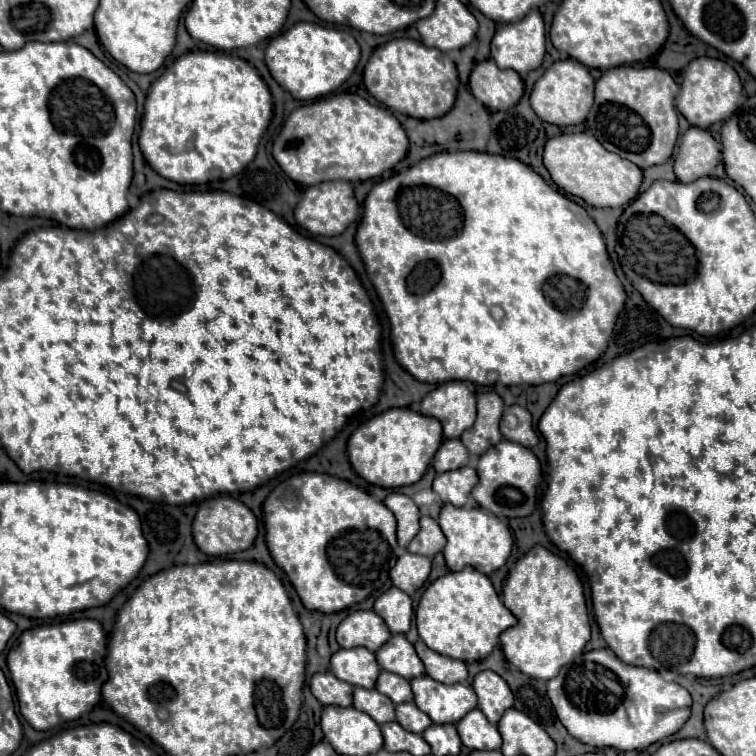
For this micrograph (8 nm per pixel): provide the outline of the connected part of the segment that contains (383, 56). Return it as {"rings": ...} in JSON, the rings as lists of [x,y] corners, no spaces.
{"rings":[[[395,38],[375,48],[363,70],[363,84],[367,92],[387,108],[411,118],[429,120],[439,118],[451,110],[459,80],[457,68],[445,52],[427,48],[425,44],[411,38]]]}

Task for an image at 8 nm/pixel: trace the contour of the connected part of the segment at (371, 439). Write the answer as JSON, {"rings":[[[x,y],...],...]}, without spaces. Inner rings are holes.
{"rings":[[[391,408],[371,418],[351,434],[347,440],[347,456],[353,470],[369,484],[381,488],[399,488],[421,480],[441,440],[443,434],[439,420],[427,418],[409,408]]]}

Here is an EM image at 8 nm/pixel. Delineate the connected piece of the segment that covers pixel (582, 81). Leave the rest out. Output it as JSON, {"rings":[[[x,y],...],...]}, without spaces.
{"rings":[[[567,58],[567,60],[553,62],[533,86],[531,108],[543,122],[549,122],[549,124],[557,124],[557,126],[581,124],[585,122],[589,108],[593,106],[593,86],[595,86],[593,76],[577,60]]]}

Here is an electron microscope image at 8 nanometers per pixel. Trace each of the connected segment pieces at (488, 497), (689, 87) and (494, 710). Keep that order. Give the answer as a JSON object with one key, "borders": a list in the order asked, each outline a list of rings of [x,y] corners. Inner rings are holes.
{"borders":[[[[501,440],[499,444],[481,454],[475,470],[479,482],[473,488],[471,496],[483,510],[489,510],[495,516],[505,516],[505,518],[521,518],[533,512],[535,490],[537,482],[541,480],[541,470],[539,470],[539,460],[535,458],[533,452],[529,452],[529,448],[509,440]]],[[[695,58],[683,70],[681,90],[675,98],[677,110],[687,118],[691,126],[709,128],[715,122],[725,122],[737,110],[737,100],[741,96],[741,80],[737,72],[725,64],[723,60],[715,58]]],[[[491,670],[479,672],[471,686],[479,698],[481,712],[485,712],[491,724],[497,724],[503,712],[513,706],[513,692],[509,690],[507,682]]]]}

